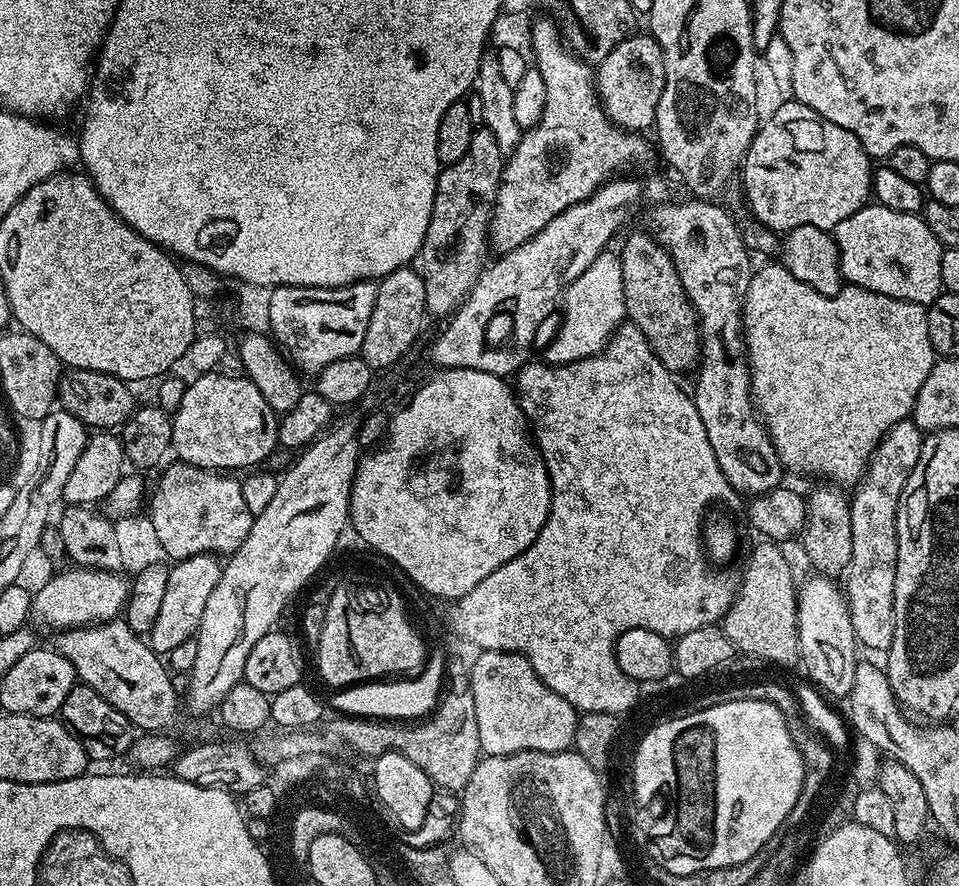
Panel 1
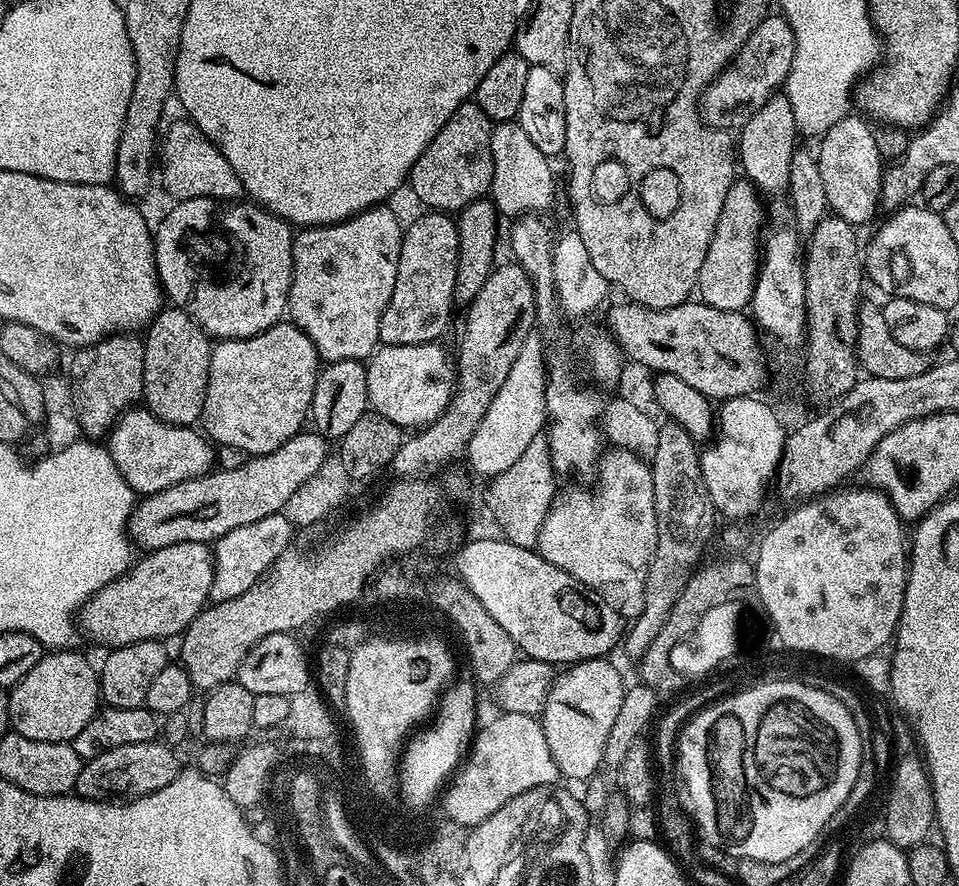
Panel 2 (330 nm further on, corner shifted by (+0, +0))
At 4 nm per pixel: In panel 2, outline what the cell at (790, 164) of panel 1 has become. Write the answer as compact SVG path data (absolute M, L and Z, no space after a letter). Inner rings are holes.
M747 178L737 179L730 186L730 194L726 194L726 202L722 206L710 250L706 250L706 262L702 262L698 281L699 299L714 310L744 312L752 303L756 273L760 270L762 259L762 229L765 227L760 199L761 193Z

